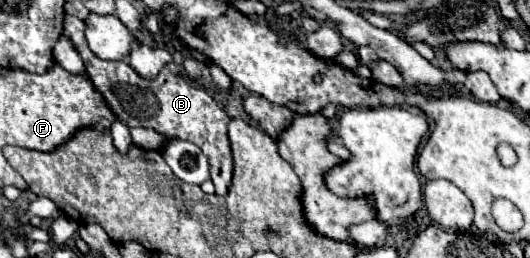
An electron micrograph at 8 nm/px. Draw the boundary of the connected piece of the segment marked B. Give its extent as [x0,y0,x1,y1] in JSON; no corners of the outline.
[64,16,232,194]

